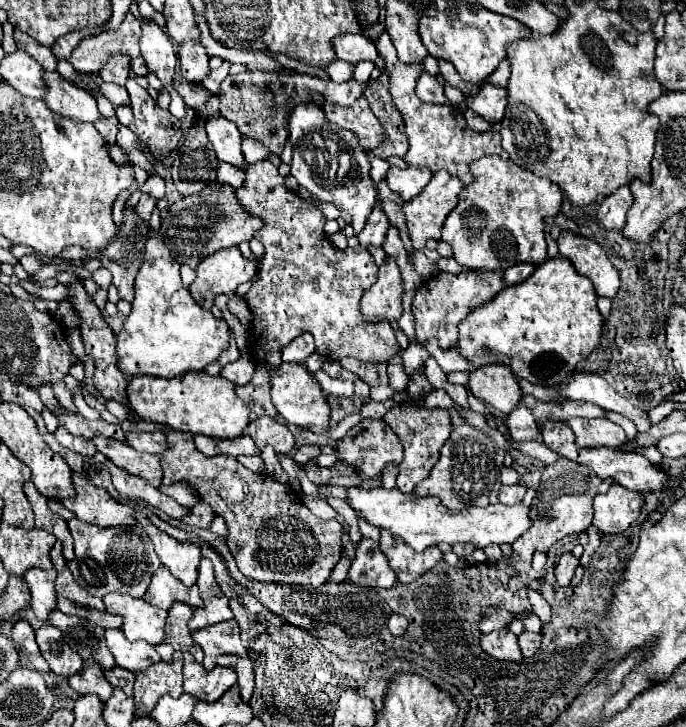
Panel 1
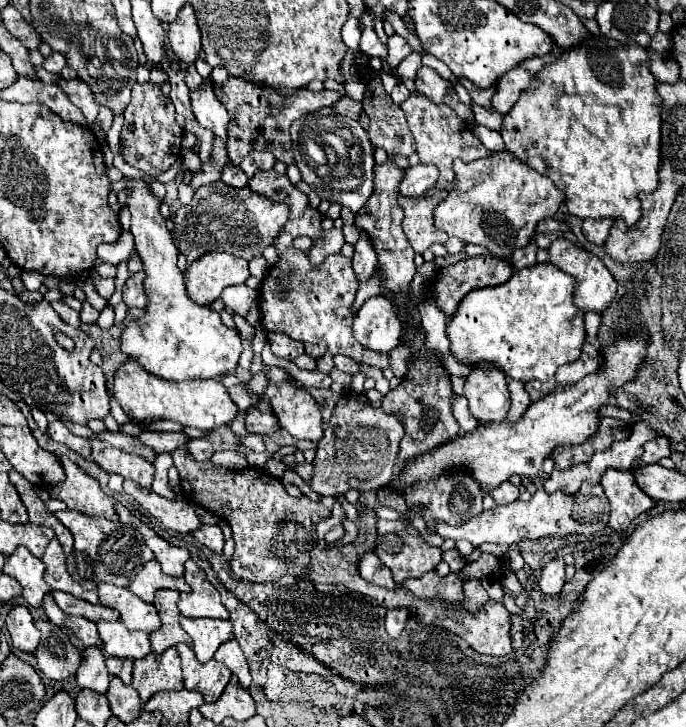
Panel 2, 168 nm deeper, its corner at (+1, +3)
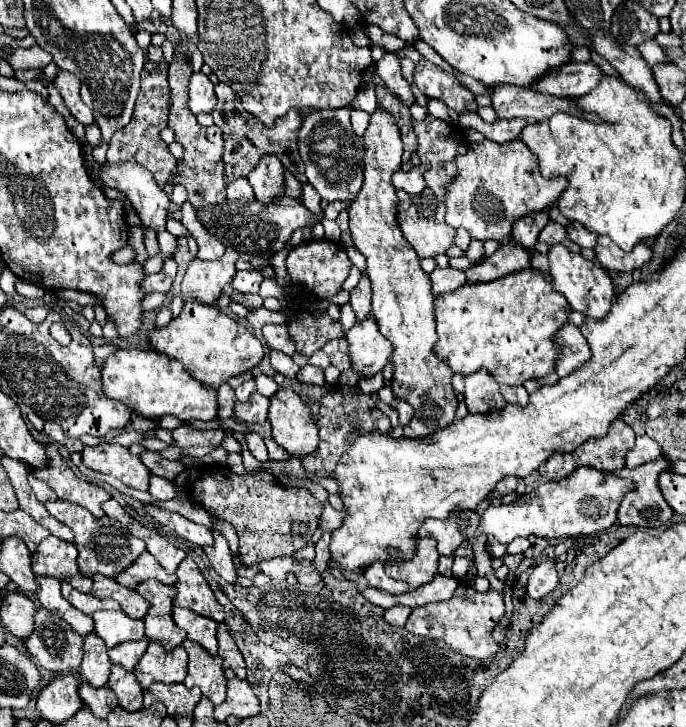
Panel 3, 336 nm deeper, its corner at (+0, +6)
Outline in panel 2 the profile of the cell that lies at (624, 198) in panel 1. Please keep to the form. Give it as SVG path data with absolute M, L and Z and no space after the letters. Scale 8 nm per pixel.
M583 221L581 229L583 229L583 235L587 237L589 243L595 243L595 245L603 245L603 241L607 239L607 233L609 233L609 225L613 221Z

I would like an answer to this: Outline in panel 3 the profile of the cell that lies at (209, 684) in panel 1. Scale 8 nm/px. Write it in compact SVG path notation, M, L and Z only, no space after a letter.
M184 640L182 646L188 652L188 676L184 680L186 688L198 686L202 694L214 704L224 702L226 698L226 676L220 662L220 656L208 654L200 644Z

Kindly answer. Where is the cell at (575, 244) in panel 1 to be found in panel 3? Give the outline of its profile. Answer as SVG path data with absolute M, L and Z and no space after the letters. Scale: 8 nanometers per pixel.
M552 244L548 260L550 260L550 276L554 280L554 288L568 300L572 310L578 310L586 318L594 320L600 320L610 312L610 306L614 302L614 284L610 274L602 266L598 268L582 254L568 250L564 244Z

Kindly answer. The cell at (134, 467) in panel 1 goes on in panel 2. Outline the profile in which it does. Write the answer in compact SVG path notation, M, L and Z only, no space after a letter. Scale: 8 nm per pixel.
M93 439L91 441L91 457L109 475L117 473L125 479L139 483L141 487L147 487L147 489L153 483L153 465L151 463L143 461L141 457L127 455L121 449L107 445L107 441Z

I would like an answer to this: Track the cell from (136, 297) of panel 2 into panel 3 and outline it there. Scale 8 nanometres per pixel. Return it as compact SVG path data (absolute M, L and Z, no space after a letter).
M152 274L152 276L146 276L144 282L140 282L144 294L148 292L170 292L170 286L172 286L172 280L166 276L166 274Z

